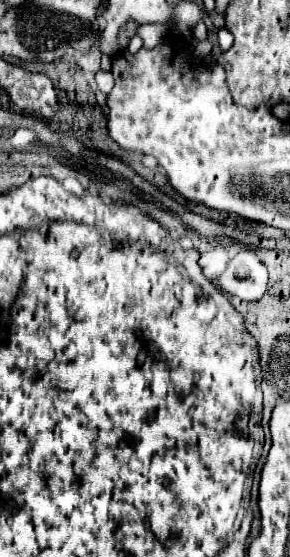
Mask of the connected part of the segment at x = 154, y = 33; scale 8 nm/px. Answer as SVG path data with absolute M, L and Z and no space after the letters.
M161 24L141 25L137 35L143 40L143 45L148 48L154 48L159 45L167 32L167 27Z

